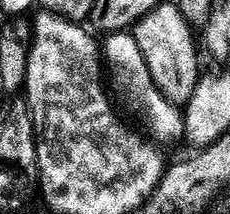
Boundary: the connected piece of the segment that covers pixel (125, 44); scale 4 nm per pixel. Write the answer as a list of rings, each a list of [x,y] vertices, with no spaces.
[[[128,32],[110,34],[103,43],[103,59],[106,68],[111,71],[111,91],[121,97],[125,104],[136,105],[150,121],[152,133],[156,139],[163,143],[175,143],[183,141],[185,136],[185,119],[182,110],[166,99],[165,96],[155,87],[154,80],[151,78],[146,60],[143,59],[139,45],[135,43],[132,34]]]

